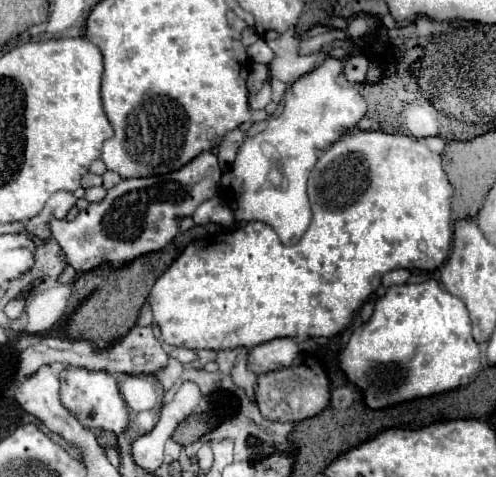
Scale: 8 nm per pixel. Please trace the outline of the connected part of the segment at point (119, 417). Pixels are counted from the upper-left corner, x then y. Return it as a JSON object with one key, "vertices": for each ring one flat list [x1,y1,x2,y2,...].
{"vertices":[[63,368,59,374,61,380,61,404,71,408,71,414,83,426,101,426,103,430,121,434,129,424,129,410,125,400,119,394,115,376,105,370,87,370,87,368]]}

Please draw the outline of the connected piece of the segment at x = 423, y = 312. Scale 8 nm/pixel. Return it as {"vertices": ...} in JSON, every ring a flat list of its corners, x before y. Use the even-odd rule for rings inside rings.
{"vertices":[[425,280,421,284,401,284,387,288,385,296,375,302,371,320,353,332,339,360,347,378,365,396,367,406,379,410,467,384,479,368,479,346,471,336,471,320,465,304,459,298,447,294,447,290,443,290,435,280]]}

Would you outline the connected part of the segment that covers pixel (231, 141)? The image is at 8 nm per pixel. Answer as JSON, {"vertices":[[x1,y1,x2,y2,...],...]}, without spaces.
{"vertices":[[235,128,235,130,231,130,231,132,223,138,223,142,219,144,219,154,217,154,217,158,219,158,219,166,221,166,223,172,233,166,235,156,237,156,243,140,245,140,245,134,243,134,239,128]]}

